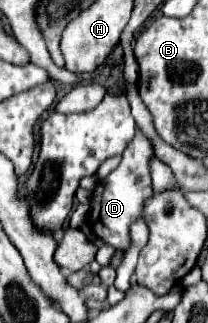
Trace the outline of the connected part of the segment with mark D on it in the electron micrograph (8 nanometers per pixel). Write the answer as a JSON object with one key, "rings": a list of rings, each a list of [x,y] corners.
{"rings":[[[136,129],[136,135],[130,141],[130,145],[126,147],[120,165],[106,179],[102,179],[94,189],[90,213],[88,213],[86,221],[98,237],[102,237],[108,245],[112,245],[116,249],[128,247],[128,241],[130,241],[128,229],[140,217],[142,203],[154,193],[152,183],[150,183],[150,173],[148,173],[150,157],[152,157],[152,143],[142,135],[140,129]]]}

